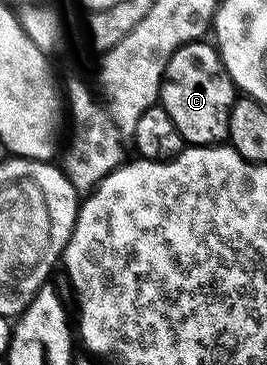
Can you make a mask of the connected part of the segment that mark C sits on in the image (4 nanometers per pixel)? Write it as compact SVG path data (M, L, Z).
M199 39L177 49L168 59L158 92L158 101L168 111L168 119L176 123L176 131L190 147L217 145L227 140L228 119L236 100L236 86L226 73L221 55L213 44L206 43Z

